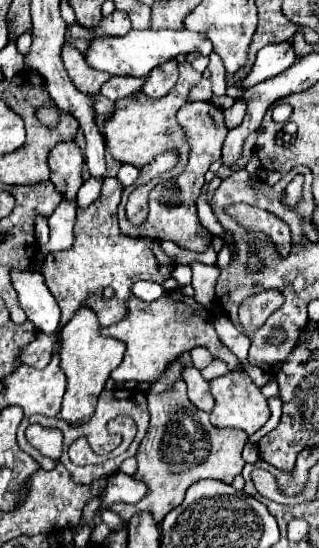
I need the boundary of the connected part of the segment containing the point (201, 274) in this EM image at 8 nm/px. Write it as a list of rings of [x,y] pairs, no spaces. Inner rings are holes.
[[[198,261],[190,263],[192,269],[192,287],[194,287],[194,299],[200,301],[202,305],[210,305],[214,301],[214,287],[218,279],[218,267],[210,267]]]

